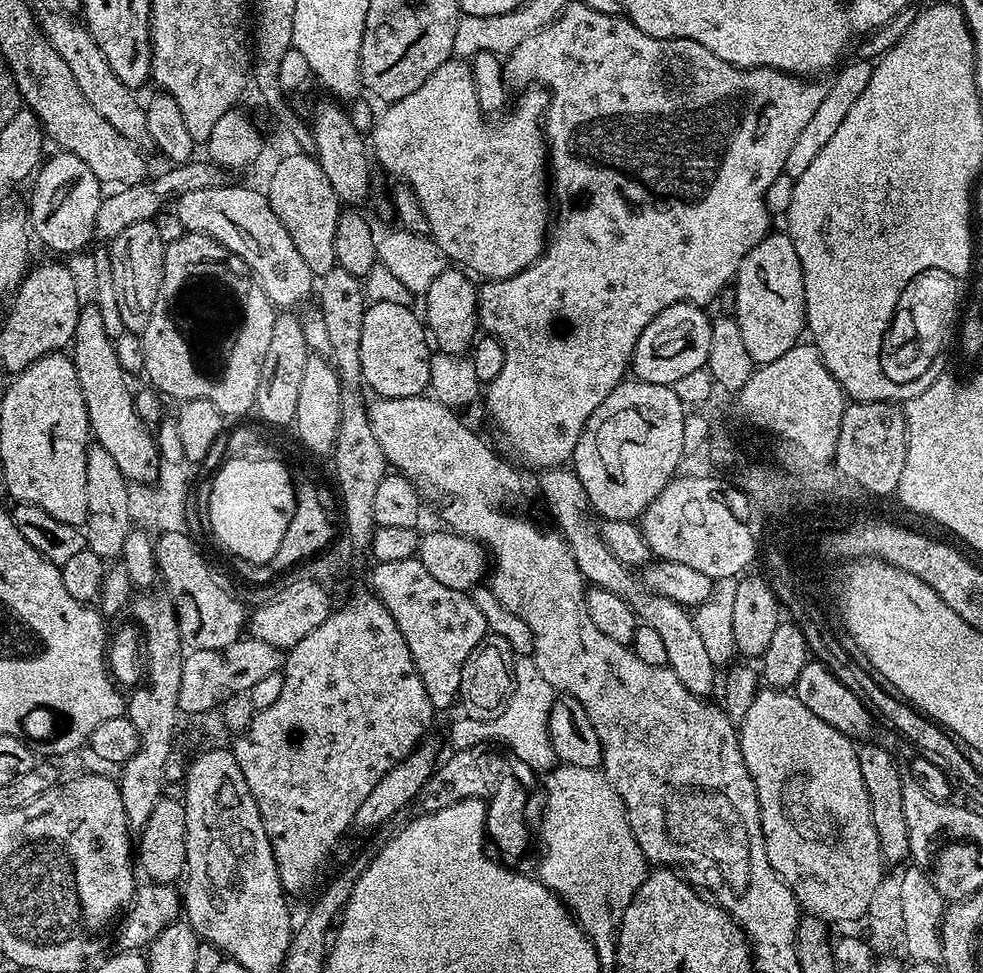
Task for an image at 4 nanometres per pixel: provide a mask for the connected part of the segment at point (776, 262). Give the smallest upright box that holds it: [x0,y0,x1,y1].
[734,231,806,365]

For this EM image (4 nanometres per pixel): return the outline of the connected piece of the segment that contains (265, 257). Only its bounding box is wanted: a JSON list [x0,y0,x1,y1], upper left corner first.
[174,182,314,310]

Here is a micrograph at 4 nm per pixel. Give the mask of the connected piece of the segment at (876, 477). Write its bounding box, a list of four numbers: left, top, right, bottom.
[834,402,908,497]

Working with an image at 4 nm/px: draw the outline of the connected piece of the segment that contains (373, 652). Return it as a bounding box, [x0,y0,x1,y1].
[230,591,434,893]

